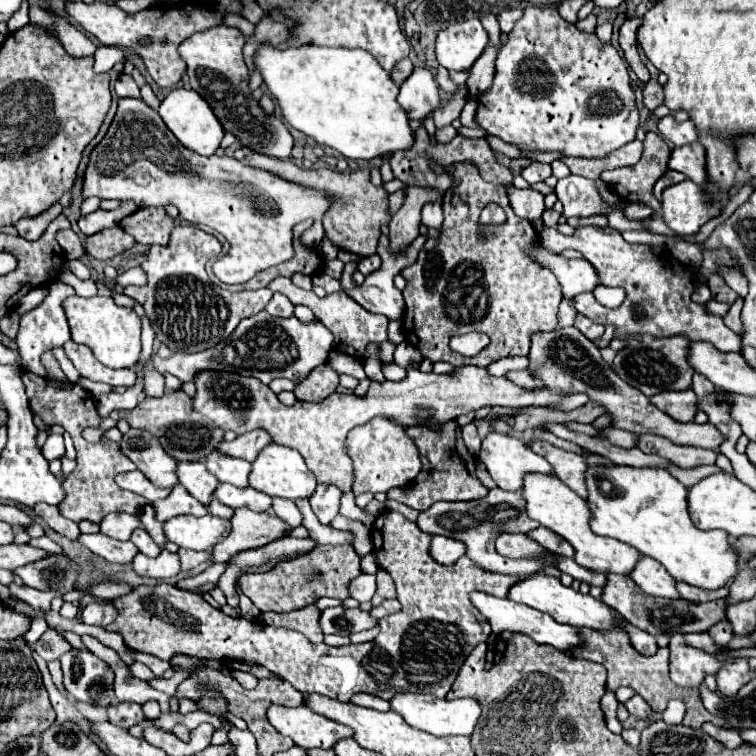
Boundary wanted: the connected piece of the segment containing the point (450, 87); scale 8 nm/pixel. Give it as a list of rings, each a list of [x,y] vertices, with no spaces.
[[[438,67],[438,69],[436,69],[436,81],[438,81],[440,89],[442,89],[442,91],[448,91],[448,93],[454,93],[456,87],[458,87],[454,81],[450,81],[448,71],[446,71],[444,67]]]

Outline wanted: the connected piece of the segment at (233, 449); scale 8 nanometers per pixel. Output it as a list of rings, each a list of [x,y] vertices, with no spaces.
[[[250,431],[250,433],[244,433],[240,437],[236,437],[234,441],[224,441],[220,443],[220,453],[224,455],[232,455],[232,457],[240,457],[244,461],[254,461],[256,455],[270,443],[270,435],[266,431]]]

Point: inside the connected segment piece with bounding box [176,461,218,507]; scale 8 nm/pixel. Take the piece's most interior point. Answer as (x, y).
(199, 481)

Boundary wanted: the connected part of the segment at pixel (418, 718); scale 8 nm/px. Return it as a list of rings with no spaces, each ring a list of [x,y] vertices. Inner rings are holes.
[[[398,693],[392,701],[392,711],[400,713],[404,721],[408,721],[414,729],[426,731],[436,737],[450,737],[450,735],[466,735],[470,737],[478,717],[480,717],[480,705],[474,699],[438,699],[434,695],[422,695],[422,693]]]

